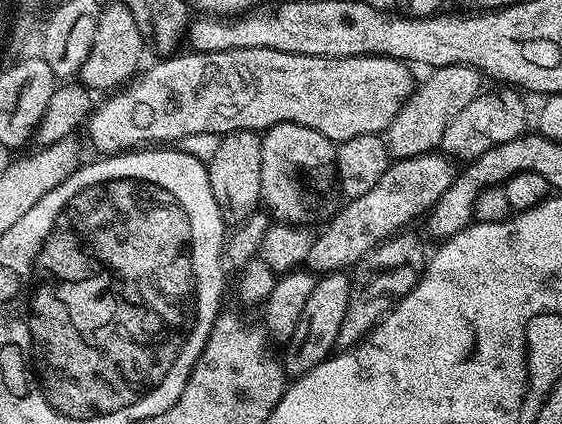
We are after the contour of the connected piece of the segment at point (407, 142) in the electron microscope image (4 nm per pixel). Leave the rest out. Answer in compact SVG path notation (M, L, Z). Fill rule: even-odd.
M450 64L444 68L434 69L427 81L420 83L411 97L401 106L401 110L385 133L387 151L392 157L420 156L425 152L438 149L443 142L445 126L469 106L469 102L480 95L479 80L481 73L478 68L467 64Z

